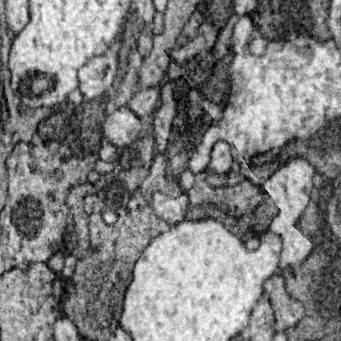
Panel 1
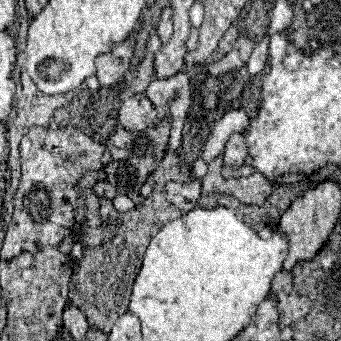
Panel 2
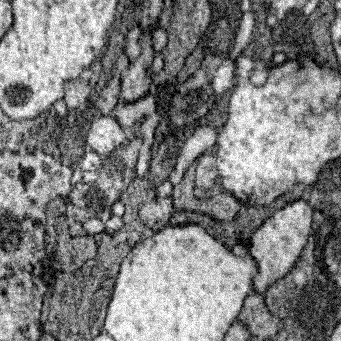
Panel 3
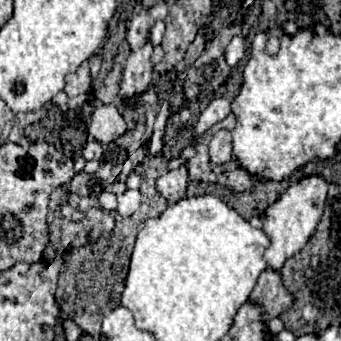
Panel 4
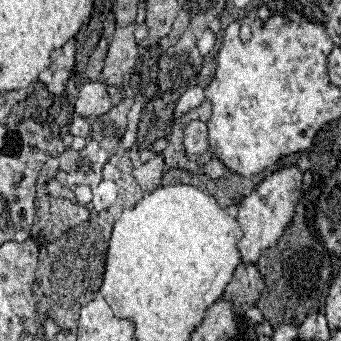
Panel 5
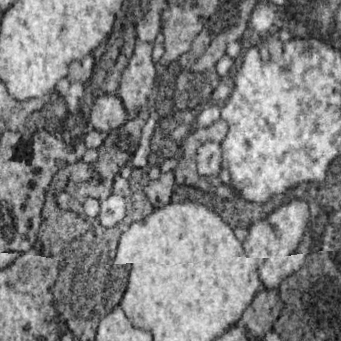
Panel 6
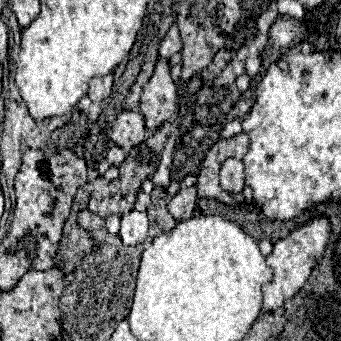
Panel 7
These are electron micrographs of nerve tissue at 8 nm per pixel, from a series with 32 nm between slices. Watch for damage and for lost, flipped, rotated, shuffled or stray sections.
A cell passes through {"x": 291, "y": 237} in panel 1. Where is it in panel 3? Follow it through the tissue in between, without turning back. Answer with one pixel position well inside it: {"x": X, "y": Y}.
{"x": 277, "y": 245}

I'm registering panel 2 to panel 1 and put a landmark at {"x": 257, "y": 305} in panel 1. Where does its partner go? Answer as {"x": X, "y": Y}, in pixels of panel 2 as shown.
{"x": 265, "y": 296}

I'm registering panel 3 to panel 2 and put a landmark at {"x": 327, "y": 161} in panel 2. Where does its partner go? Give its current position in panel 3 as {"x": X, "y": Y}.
{"x": 297, "y": 176}

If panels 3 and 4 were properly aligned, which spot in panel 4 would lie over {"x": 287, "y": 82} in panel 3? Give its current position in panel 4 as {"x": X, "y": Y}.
{"x": 300, "y": 53}

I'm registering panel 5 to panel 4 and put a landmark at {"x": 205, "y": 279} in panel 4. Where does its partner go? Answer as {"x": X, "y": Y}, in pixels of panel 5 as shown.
{"x": 182, "y": 269}

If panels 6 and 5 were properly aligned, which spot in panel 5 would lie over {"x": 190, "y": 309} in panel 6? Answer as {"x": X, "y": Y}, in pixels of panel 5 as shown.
{"x": 171, "y": 293}

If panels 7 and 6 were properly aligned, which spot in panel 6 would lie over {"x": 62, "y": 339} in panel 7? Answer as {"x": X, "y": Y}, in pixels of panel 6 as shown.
{"x": 58, "y": 322}

